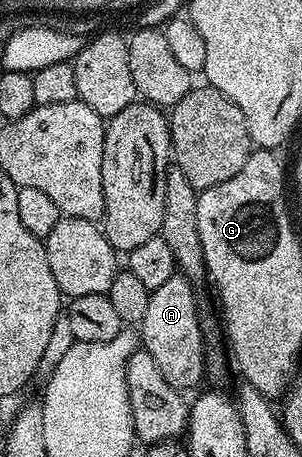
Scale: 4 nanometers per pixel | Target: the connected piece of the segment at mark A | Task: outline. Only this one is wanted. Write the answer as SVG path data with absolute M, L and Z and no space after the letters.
M175 272L171 280L159 284L147 300L147 312L139 324L139 342L151 357L155 365L171 384L171 388L182 392L189 392L192 386L197 386L205 372L205 338L201 333L202 315L197 314L197 293L192 282L186 280L185 275Z

